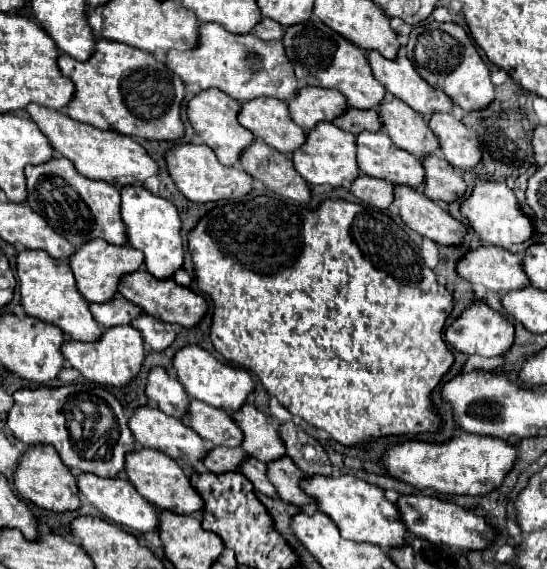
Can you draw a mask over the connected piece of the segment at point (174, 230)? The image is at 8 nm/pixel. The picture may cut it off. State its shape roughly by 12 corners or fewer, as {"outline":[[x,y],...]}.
{"outline":[[144,186],[122,188],[122,220],[146,270],[184,264],[176,206]]}

